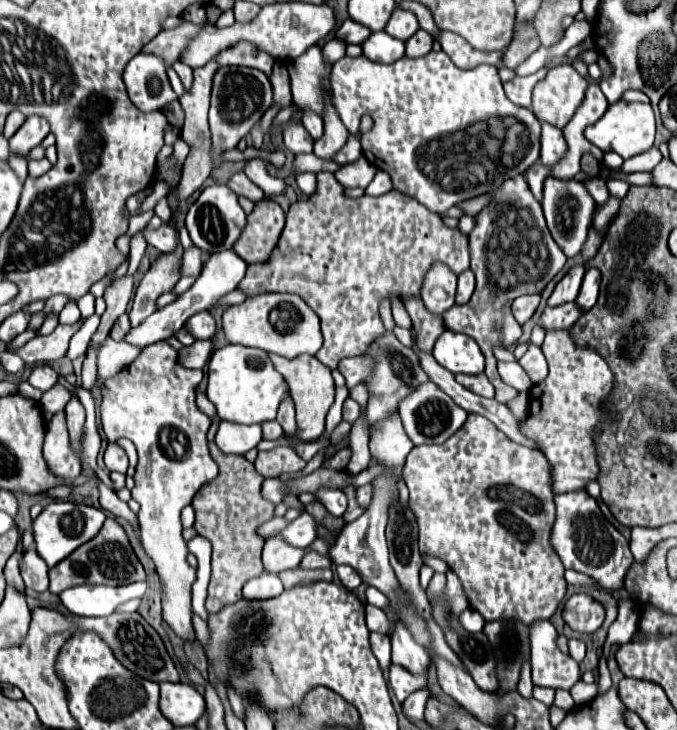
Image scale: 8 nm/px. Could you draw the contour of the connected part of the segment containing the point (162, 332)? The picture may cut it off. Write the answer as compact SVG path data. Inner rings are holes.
M222 250L222 252L210 254L208 262L204 264L204 268L202 268L200 276L196 278L196 282L192 284L192 288L188 288L184 294L180 294L172 304L156 310L140 326L132 328L130 336L126 336L126 342L134 344L134 346L148 346L148 344L154 344L154 342L160 342L160 340L166 340L166 338L174 336L177 331L184 327L186 321L194 312L210 310L212 306L216 306L220 302L222 296L226 296L228 292L238 288L238 284L246 276L246 268L248 268L248 264L234 250Z

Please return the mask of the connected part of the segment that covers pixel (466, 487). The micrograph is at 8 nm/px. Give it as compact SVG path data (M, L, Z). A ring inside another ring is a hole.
M468 414L468 420L464 422L464 426L454 436L450 436L444 444L440 444L440 446L414 446L406 458L402 474L404 474L406 486L410 490L410 508L414 510L414 514L418 518L418 526L420 526L420 536L418 536L420 552L426 556L436 556L448 564L448 568L460 578L470 608L480 612L484 616L484 620L488 620L488 622L498 620L498 618L518 618L526 624L534 624L538 620L550 620L554 616L554 612L558 610L560 602L566 596L568 584L564 580L564 564L550 544L552 524L554 524L554 508L556 508L554 496L556 494L552 490L552 466L548 464L548 460L542 452L514 444L494 424L490 424L490 420L486 420L478 414Z

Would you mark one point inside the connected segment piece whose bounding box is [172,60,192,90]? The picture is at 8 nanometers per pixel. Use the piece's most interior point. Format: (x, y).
(184, 71)

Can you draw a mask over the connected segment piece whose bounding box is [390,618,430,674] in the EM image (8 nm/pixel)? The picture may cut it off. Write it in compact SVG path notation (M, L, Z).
M396 618L394 634L390 636L390 640L392 640L392 664L406 668L410 674L428 672L430 660L426 660L426 652L422 652L422 648L418 648L418 644L410 640L410 632L402 628L402 622L398 618Z

